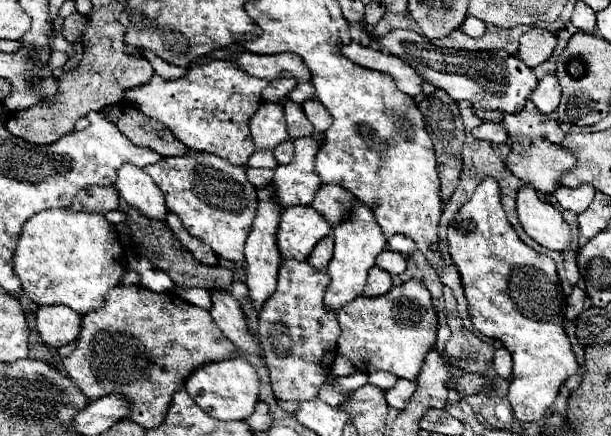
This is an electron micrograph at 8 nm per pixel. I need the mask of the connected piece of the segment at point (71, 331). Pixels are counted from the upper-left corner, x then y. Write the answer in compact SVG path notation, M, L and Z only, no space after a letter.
M40 306L36 312L36 328L48 346L60 348L78 338L80 316L66 306Z

